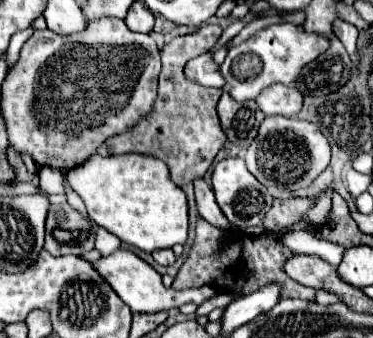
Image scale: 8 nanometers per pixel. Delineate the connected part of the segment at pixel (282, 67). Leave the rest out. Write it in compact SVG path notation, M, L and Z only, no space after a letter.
M289 23L271 25L253 35L251 39L247 39L245 43L231 47L231 51L227 51L225 63L221 65L221 75L225 79L223 89L233 99L249 101L255 99L269 85L275 83L291 85L297 79L301 67L317 59L325 49L327 49L327 39L319 35L309 35L303 31L303 27L295 27Z

